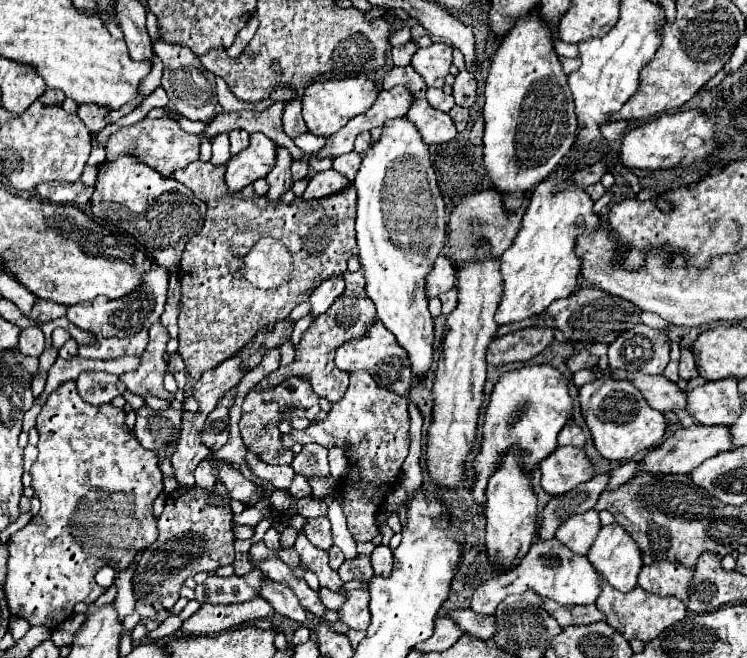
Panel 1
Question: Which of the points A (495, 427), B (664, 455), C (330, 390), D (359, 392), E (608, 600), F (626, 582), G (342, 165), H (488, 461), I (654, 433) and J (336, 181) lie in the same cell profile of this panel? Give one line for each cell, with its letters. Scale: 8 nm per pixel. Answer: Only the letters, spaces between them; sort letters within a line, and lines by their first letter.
A H
B
C
D
E
F
G
I
J

